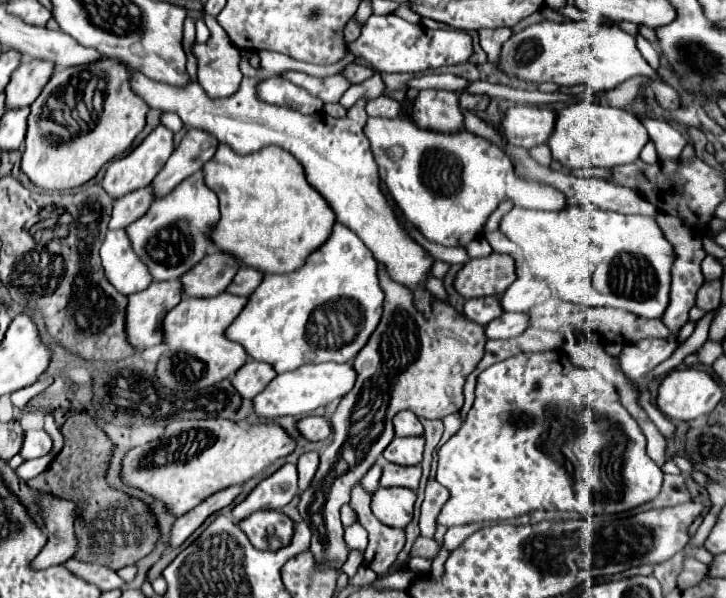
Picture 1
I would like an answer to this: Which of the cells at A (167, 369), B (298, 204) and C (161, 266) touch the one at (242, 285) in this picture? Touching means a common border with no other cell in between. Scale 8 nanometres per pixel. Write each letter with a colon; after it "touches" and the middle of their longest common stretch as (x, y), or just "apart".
A: touches (236, 294)
B: touches (255, 269)
C: apart

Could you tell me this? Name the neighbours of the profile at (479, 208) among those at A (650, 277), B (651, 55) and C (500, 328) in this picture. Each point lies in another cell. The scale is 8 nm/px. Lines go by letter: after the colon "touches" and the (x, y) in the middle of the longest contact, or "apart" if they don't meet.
A: touches (556, 210)
B: apart
C: apart

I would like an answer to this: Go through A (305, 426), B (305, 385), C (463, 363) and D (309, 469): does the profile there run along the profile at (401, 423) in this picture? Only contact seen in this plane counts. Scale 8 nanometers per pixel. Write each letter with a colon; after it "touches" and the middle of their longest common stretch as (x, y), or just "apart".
A: apart
B: apart
C: touches (397, 412)
D: apart

